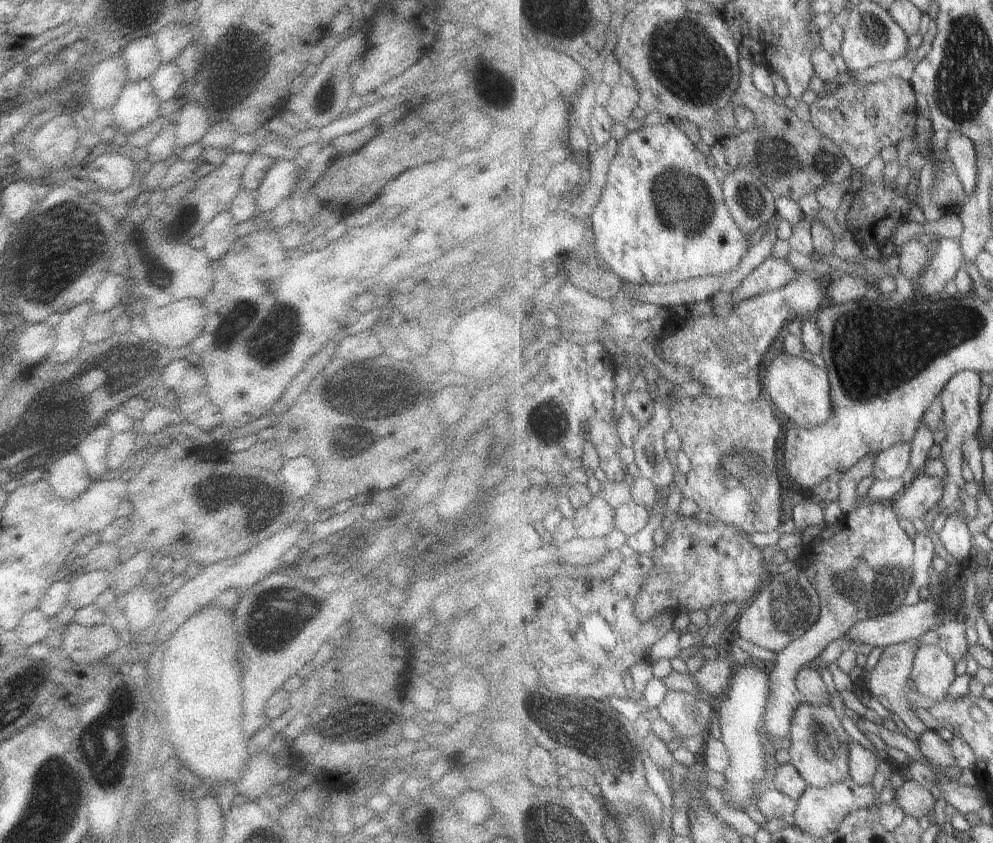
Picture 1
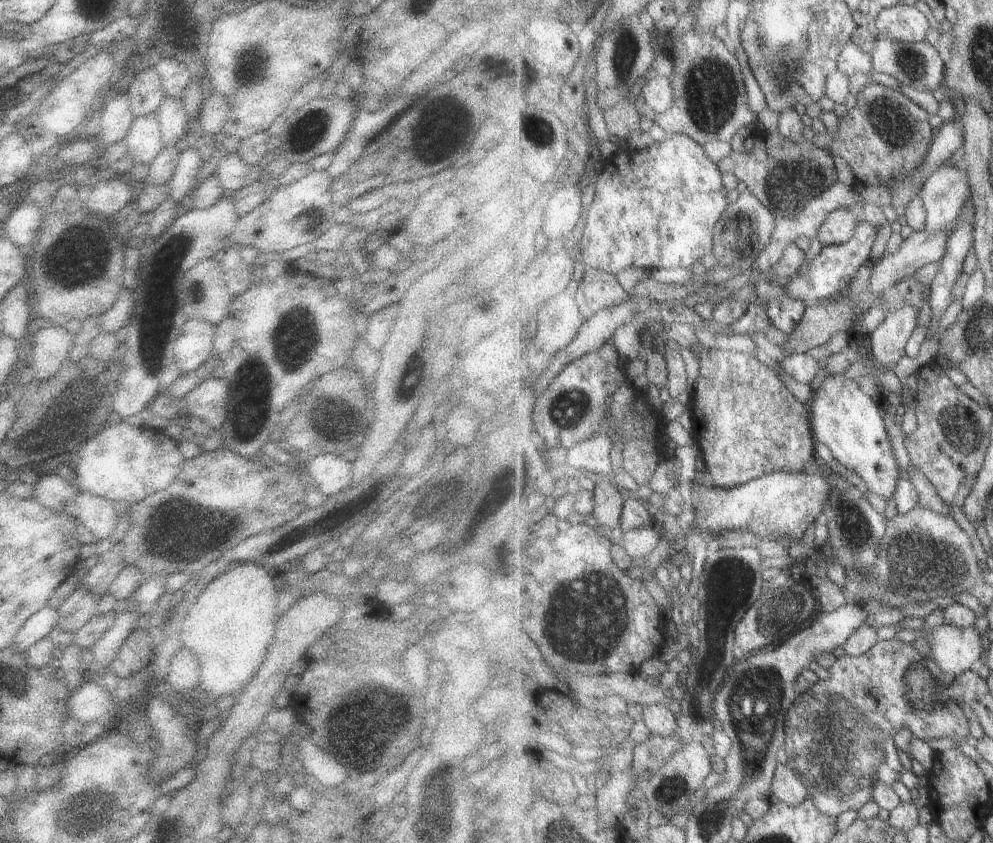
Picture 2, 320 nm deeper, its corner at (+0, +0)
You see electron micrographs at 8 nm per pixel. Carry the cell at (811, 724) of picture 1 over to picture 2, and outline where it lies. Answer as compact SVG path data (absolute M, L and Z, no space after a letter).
M898 638L887 639L886 641L879 641L871 650L859 656L850 654L841 655L835 658L834 663L829 668L829 677L827 680L820 680L816 682L807 692L797 695L795 702L791 704L790 711L787 712L787 740L785 750L787 752L787 764L800 776L803 784L808 788L809 798L813 799L816 807L823 813L830 817L837 817L847 811L858 811L874 798L875 783L883 781L893 786L897 781L901 780L901 772L904 771L901 758L899 758L899 748L895 746L895 734L903 728L908 728L915 737L923 739L924 741L933 740L933 738L960 738L965 739L969 737L969 719L964 708L959 703L953 701L935 702L934 707L929 711L927 709L914 709L910 703L908 692L909 685L906 679L906 672L919 661L922 665L921 659L924 657L923 653L919 652L911 643L903 642Z

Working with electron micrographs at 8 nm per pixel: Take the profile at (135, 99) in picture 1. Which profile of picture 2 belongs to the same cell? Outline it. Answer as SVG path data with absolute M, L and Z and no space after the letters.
M143 115L133 118L125 141L127 154L133 164L149 166L163 148L157 116Z

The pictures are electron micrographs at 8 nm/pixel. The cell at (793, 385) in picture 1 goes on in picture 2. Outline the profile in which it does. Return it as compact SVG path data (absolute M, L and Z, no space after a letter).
M842 374L827 376L808 404L815 441L824 443L833 458L855 472L867 490L891 499L904 472L893 454L891 438L875 400Z

